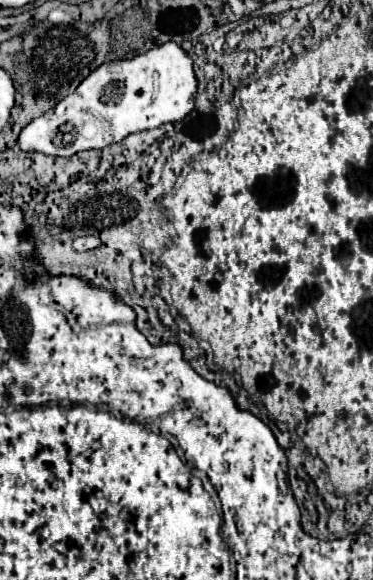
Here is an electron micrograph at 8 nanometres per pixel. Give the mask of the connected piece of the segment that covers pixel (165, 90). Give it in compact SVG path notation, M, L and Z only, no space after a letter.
M173 41L153 47L133 59L103 63L79 89L61 99L53 109L33 119L19 133L21 151L71 157L87 149L103 149L131 133L161 127L163 123L183 121L193 111L197 79L191 57Z

